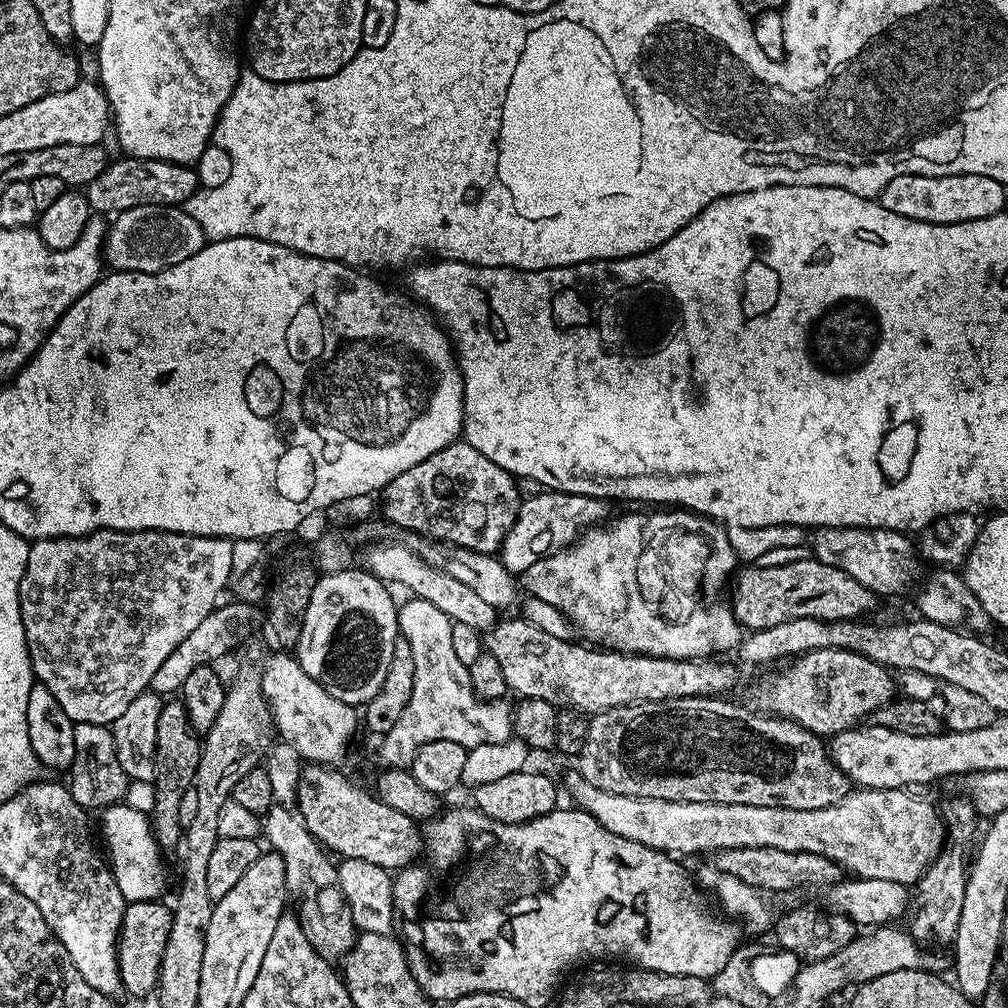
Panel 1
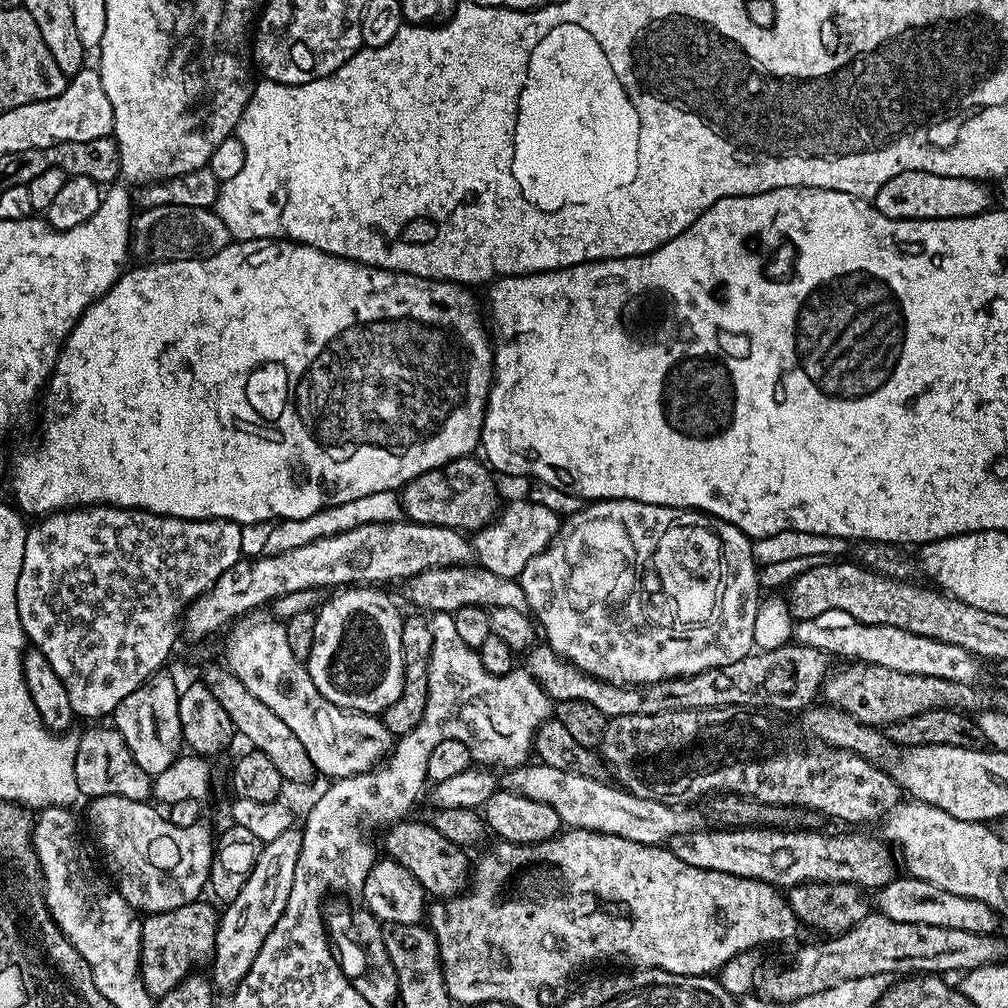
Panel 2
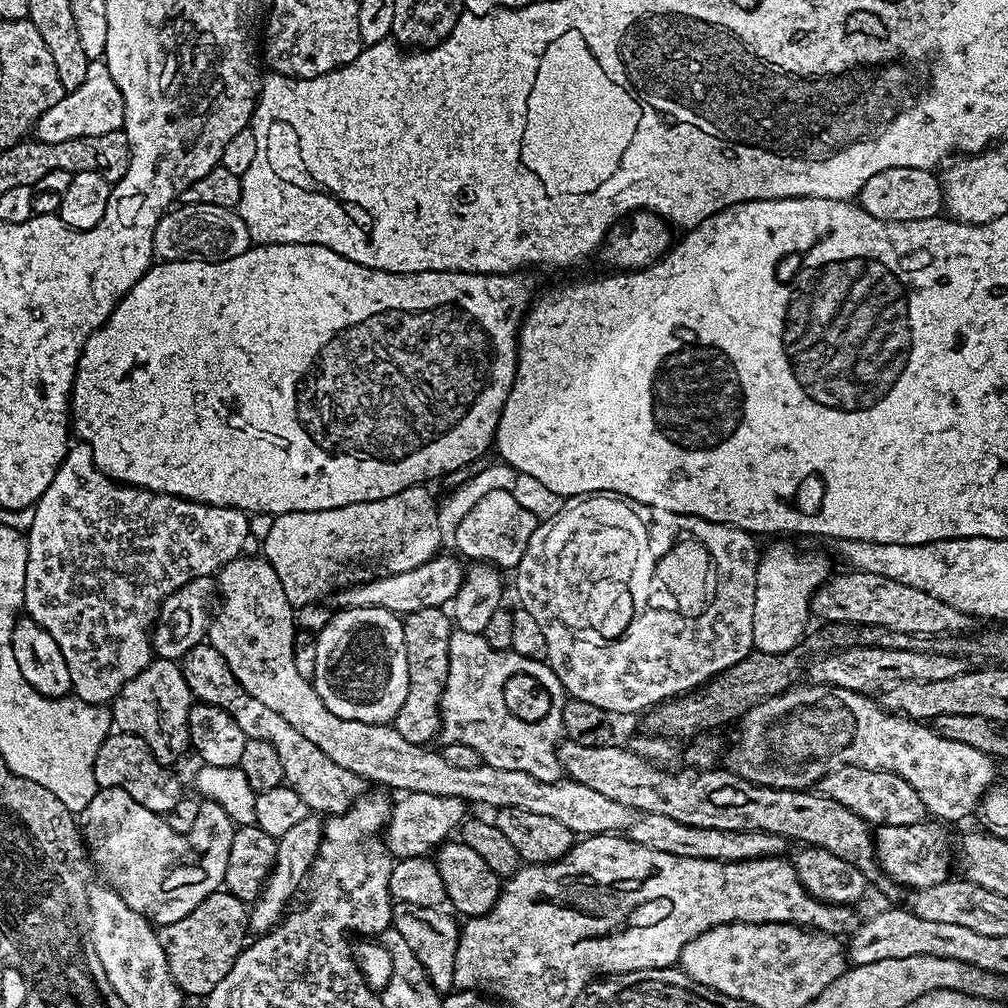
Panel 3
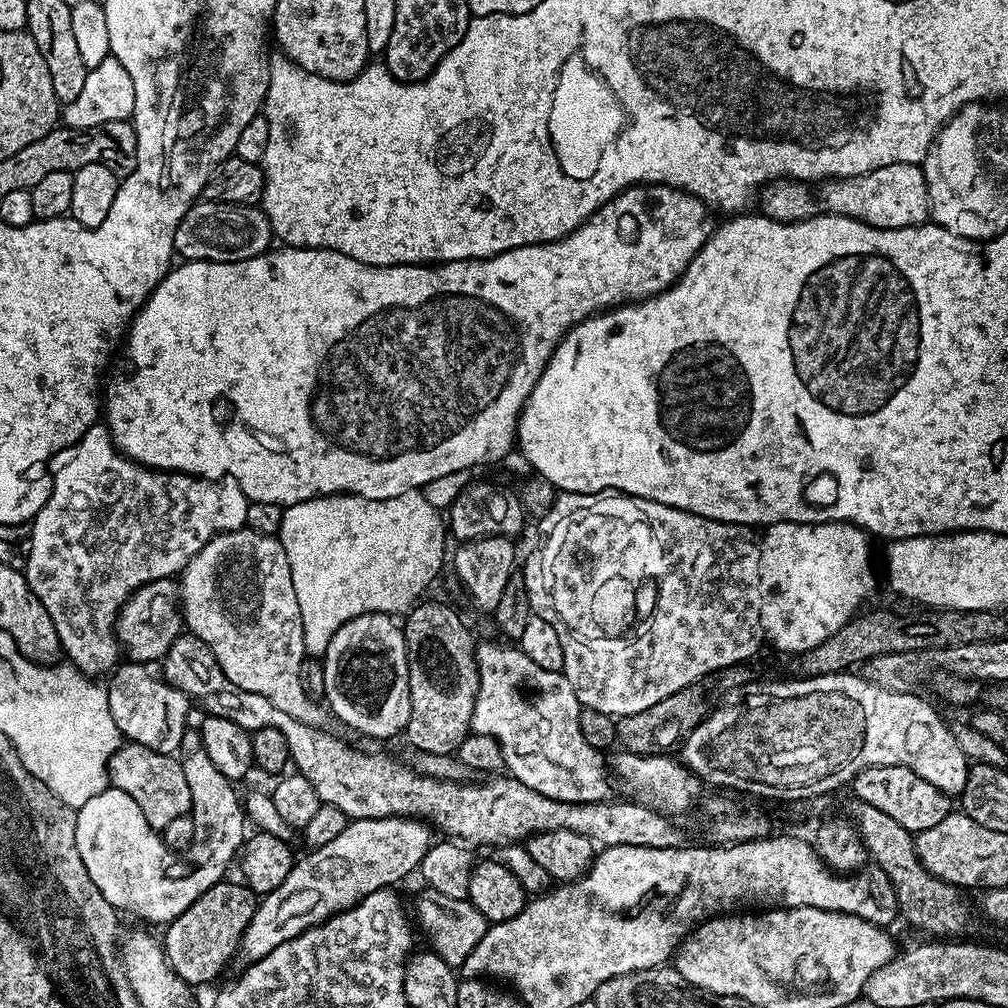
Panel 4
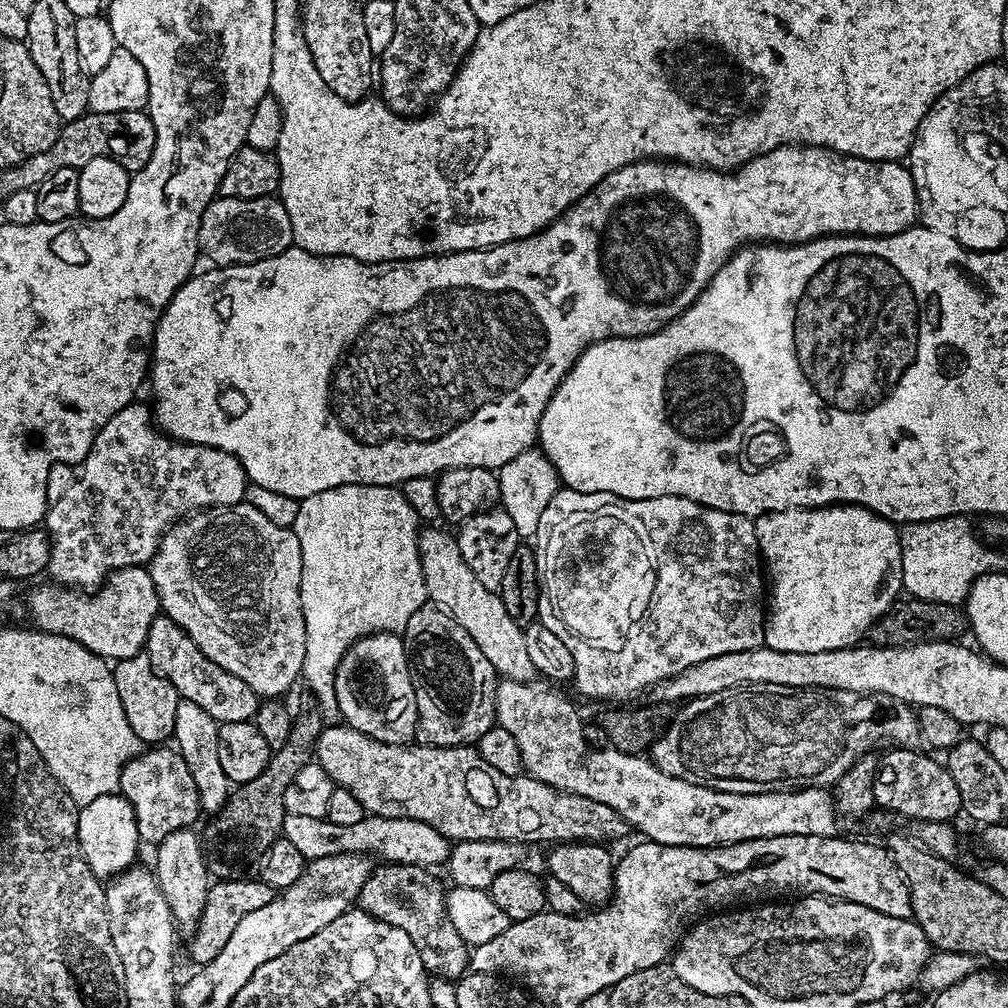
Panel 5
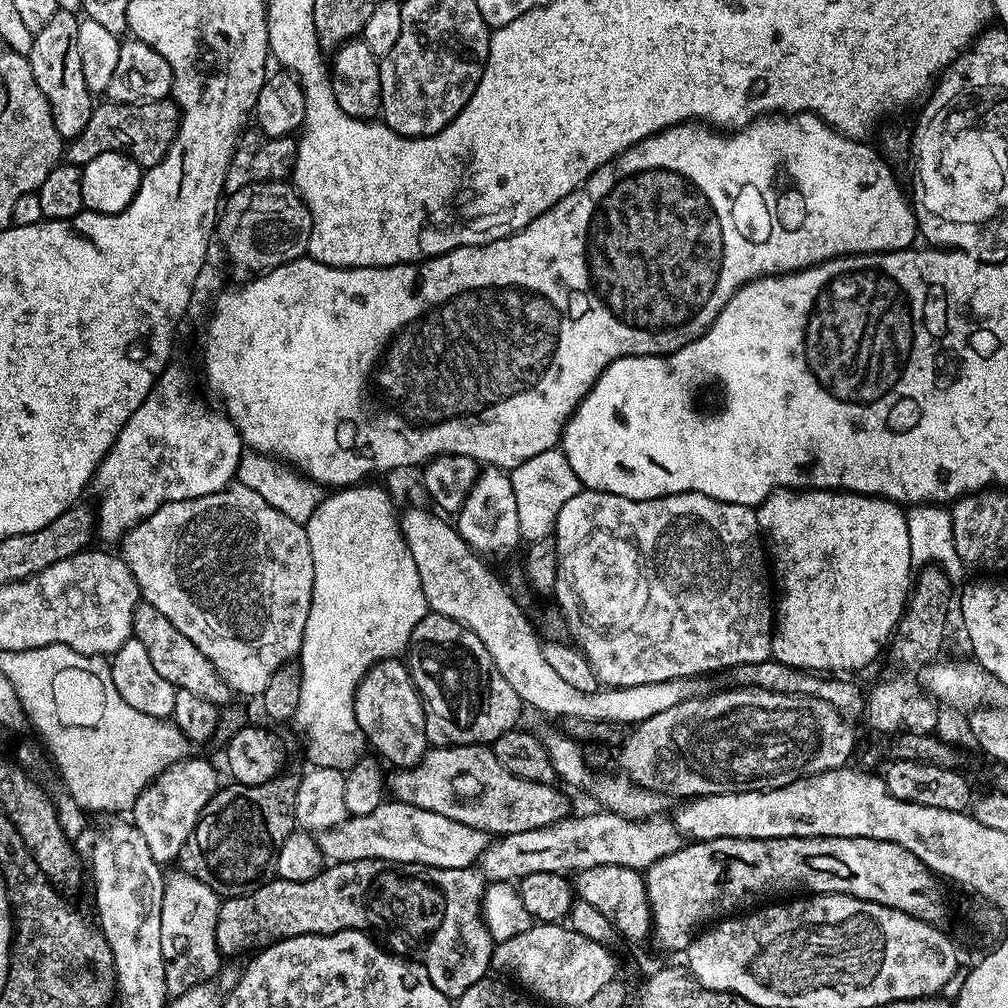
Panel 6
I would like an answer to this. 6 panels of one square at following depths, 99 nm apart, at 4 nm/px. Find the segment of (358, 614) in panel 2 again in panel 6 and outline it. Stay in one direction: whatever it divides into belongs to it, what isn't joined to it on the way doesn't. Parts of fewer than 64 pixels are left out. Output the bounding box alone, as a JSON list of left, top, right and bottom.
[354,659,430,769]

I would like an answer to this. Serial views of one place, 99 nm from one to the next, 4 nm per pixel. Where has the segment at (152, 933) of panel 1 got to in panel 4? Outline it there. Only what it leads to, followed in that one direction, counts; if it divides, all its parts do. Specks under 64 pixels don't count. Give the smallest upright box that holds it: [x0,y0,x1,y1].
[162,882,254,986]

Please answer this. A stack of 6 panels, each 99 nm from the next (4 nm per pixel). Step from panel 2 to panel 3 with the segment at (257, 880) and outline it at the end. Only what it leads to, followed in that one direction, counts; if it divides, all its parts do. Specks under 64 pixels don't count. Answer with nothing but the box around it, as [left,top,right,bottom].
[248,814,322,934]

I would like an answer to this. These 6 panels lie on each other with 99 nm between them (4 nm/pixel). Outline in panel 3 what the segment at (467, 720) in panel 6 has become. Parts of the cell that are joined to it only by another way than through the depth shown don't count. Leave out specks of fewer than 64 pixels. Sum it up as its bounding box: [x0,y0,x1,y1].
[394,608,454,746]

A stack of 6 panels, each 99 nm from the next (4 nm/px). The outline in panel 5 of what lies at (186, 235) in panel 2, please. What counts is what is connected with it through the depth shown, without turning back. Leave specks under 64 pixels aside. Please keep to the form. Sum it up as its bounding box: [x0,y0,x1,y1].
[196,196,293,266]

